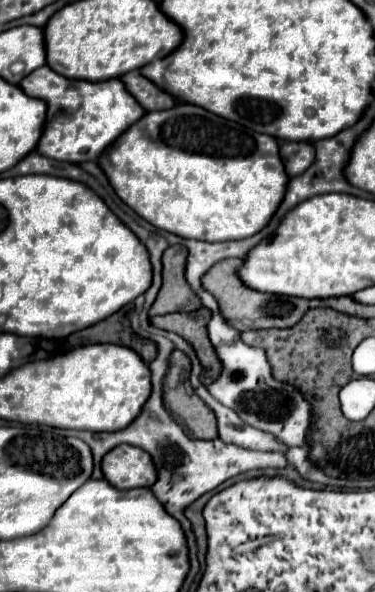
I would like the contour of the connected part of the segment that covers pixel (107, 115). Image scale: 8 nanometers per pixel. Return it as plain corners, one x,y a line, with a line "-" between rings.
43,65
43,69
35,69
19,85
27,95
47,101
47,121
37,151
57,161
85,163
99,159
117,137
121,137
135,121
139,121
139,117
145,115
141,105
135,97
131,97
131,93
127,93
127,89
123,89
123,81
119,79
97,83
75,81

